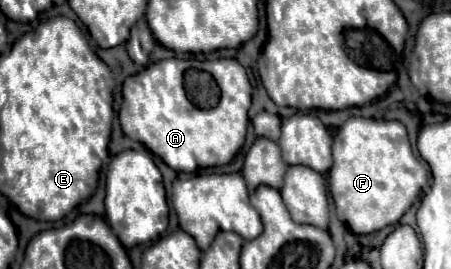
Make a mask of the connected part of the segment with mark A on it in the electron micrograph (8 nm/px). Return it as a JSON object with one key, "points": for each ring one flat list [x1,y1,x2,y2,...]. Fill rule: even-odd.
{"points":[[233,58,206,60,203,66,221,90,217,107,211,109,198,108,185,95,184,73,191,67,199,68,195,60,157,61,137,75,127,77,123,83,123,105,119,109,123,133,143,143,175,171,191,173,199,167,227,165,245,143,249,125,247,111,251,107,251,83,247,71]]}

